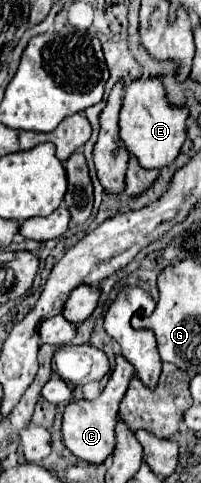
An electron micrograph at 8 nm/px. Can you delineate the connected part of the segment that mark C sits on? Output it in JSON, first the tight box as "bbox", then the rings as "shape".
{"bbox":[61,354,135,464],"shape":[[[115,354],[115,368],[109,376],[109,382],[105,386],[105,390],[101,392],[99,398],[95,400],[71,400],[65,410],[63,410],[63,426],[61,426],[61,434],[63,434],[63,442],[65,446],[81,460],[87,462],[95,462],[101,464],[109,454],[113,454],[113,446],[115,446],[115,434],[113,434],[113,426],[117,422],[117,412],[119,412],[119,402],[127,392],[129,380],[135,374],[135,368],[121,356]]]}

